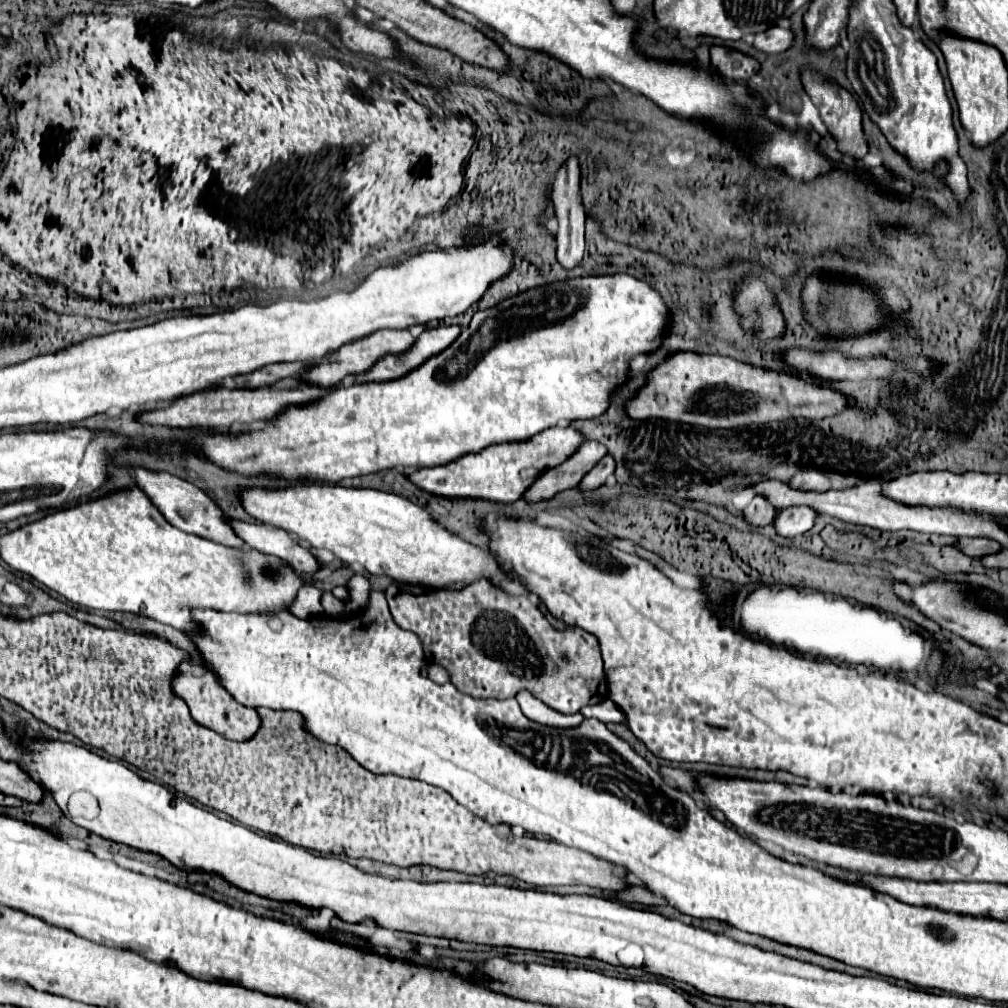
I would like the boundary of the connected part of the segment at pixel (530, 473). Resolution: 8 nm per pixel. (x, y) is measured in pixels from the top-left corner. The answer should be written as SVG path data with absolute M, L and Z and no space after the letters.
M556 426L544 430L542 434L538 434L538 438L532 438L530 442L488 446L486 450L482 450L482 454L466 454L466 458L458 458L454 462L434 466L434 468L424 468L412 474L410 482L414 482L416 486L420 486L430 494L438 494L446 498L470 496L470 498L488 498L496 502L516 502L538 480L542 472L568 460L582 444L584 438L576 428Z

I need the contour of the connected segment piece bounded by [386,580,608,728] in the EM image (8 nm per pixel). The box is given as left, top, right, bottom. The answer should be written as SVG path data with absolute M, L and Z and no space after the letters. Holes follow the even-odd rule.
M480 580L458 594L450 594L392 582L386 588L386 600L398 626L420 638L430 662L444 666L442 670L428 664L428 678L436 684L448 684L452 674L452 684L460 692L478 698L514 698L520 690L528 690L526 698L520 698L526 718L554 728L578 726L584 720L582 714L576 714L582 706L608 698L598 640L578 628L554 630L540 612L538 600L520 584L518 592L512 592ZM600 684L602 692L598 692Z

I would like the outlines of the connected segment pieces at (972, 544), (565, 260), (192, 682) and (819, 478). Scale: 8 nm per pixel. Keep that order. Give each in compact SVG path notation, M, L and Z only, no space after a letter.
M962 538L958 540L956 544L966 556L972 556L972 558L982 558L982 556L988 556L988 554L994 554L996 550L1000 552L1002 546L990 538Z
M570 156L562 168L556 174L554 180L554 188L552 188L552 202L554 202L554 210L556 210L556 220L558 220L558 230L556 230L556 242L558 242L558 262L564 268L574 268L578 266L578 262L582 262L584 256L584 206L582 206L582 198L580 198L580 166L578 166L578 158Z
M200 664L178 668L170 680L170 688L178 698L182 698L188 704L190 714L198 724L218 732L228 740L250 740L260 728L258 712L234 702L234 698L230 698L230 694L226 694L226 690L222 690L222 686L214 682L214 674L210 674Z
M798 472L790 480L790 486L794 490L816 490L816 492L826 492L832 488L828 476L822 476L820 472Z

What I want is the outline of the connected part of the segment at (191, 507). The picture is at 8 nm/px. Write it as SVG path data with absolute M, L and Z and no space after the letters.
M130 468L128 474L136 480L136 486L148 496L148 500L160 510L160 514L178 530L196 534L200 538L206 538L206 540L212 540L212 542L218 542L224 546L232 546L232 548L244 546L244 542L234 534L234 530L230 530L230 524L226 522L224 512L198 486L194 486L178 476L172 476L168 472Z

